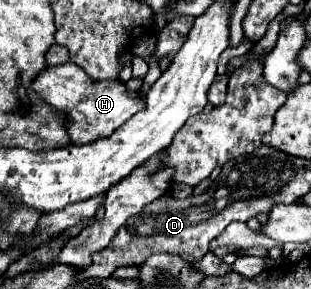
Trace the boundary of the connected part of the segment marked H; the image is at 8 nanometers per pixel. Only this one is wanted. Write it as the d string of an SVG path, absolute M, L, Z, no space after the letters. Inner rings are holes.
M64 63L48 67L32 81L34 91L52 107L62 109L70 117L68 133L72 143L84 145L102 137L110 137L120 125L124 125L134 113L144 109L144 99L136 91L128 91L126 85L116 81L92 81L76 63Z

